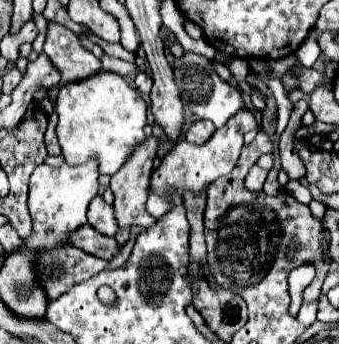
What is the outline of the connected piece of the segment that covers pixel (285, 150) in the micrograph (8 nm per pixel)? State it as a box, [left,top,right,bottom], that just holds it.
[280,100,308,180]

